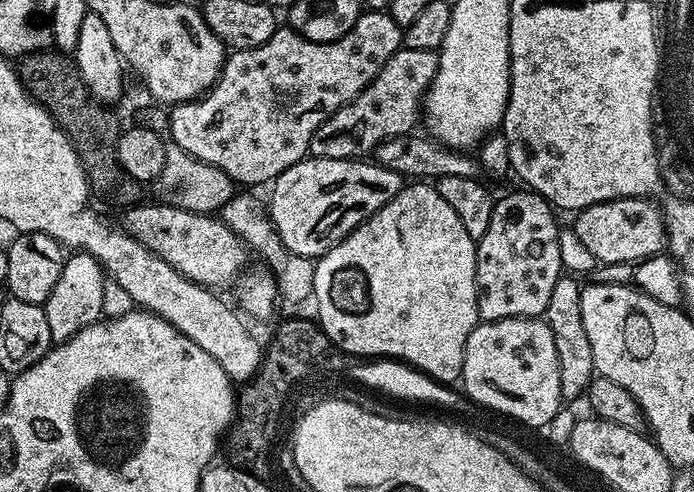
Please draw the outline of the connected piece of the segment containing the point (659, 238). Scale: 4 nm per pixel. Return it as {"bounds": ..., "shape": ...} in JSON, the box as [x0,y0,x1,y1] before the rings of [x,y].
{"bounds":[574,196,666,265],"shape":[[[627,196],[621,200],[607,200],[601,204],[592,204],[588,208],[579,209],[575,213],[574,227],[578,238],[582,238],[582,246],[590,250],[593,261],[601,265],[624,263],[632,264],[647,259],[650,256],[661,255],[666,248],[666,229],[664,214],[659,207],[652,205],[653,201],[638,196]]]}

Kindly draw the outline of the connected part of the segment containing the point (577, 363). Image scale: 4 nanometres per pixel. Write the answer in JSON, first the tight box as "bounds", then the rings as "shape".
{"bounds":[543,275,597,401],"shape":[[[561,275],[550,290],[550,302],[546,306],[543,319],[548,321],[554,334],[554,350],[558,350],[558,382],[560,394],[565,401],[576,400],[585,395],[590,382],[597,375],[594,366],[594,354],[590,351],[590,338],[586,338],[586,326],[582,326],[582,287],[575,275]]]}

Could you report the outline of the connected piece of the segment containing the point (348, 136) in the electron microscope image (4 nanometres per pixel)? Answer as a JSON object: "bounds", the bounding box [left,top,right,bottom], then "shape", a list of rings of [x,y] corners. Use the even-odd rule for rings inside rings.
{"bounds":[315,46,439,160],"shape":[[[401,46],[388,59],[386,66],[382,66],[382,70],[370,82],[370,86],[366,86],[366,90],[359,92],[350,103],[339,108],[334,114],[330,114],[330,118],[326,118],[326,122],[322,122],[315,138],[315,143],[320,144],[319,151],[330,158],[339,160],[360,158],[371,153],[376,145],[386,142],[390,138],[409,135],[415,129],[412,127],[418,122],[421,123],[424,95],[428,93],[428,88],[434,82],[439,65],[439,51],[414,50]]]}

